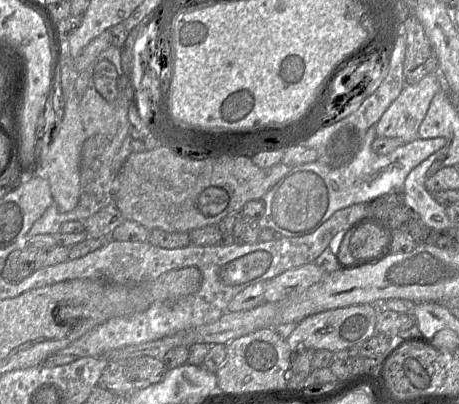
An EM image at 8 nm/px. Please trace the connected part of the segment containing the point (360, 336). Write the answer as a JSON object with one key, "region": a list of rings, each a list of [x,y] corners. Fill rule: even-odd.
{"region":[[[374,304],[340,307],[307,316],[299,323],[286,339],[290,349],[326,349],[331,352],[347,349],[362,343],[376,334],[375,324],[378,308]]]}

